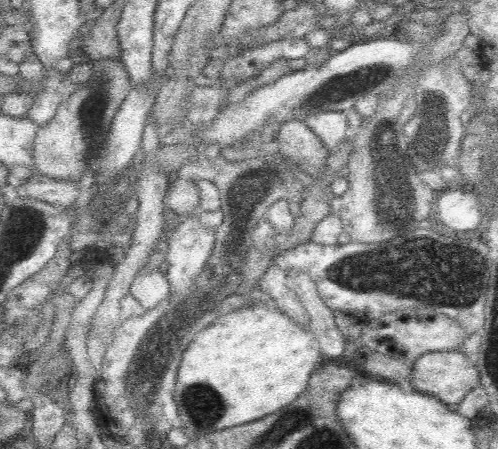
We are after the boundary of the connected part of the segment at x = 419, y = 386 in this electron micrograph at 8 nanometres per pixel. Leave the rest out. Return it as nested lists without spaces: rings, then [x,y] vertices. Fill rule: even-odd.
[[[452,350],[452,352],[428,352],[422,354],[414,366],[412,366],[412,384],[416,386],[416,392],[426,392],[436,396],[440,402],[444,402],[446,406],[452,404],[452,408],[456,408],[464,396],[472,390],[476,390],[482,380],[480,380],[480,372],[474,364],[472,358],[468,358],[464,354],[464,350]]]

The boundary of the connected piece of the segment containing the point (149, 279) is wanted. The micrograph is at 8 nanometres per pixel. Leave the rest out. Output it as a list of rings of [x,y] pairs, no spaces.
[[[142,268],[130,288],[130,294],[146,308],[156,308],[162,300],[170,296],[170,282],[160,270],[146,270]]]

